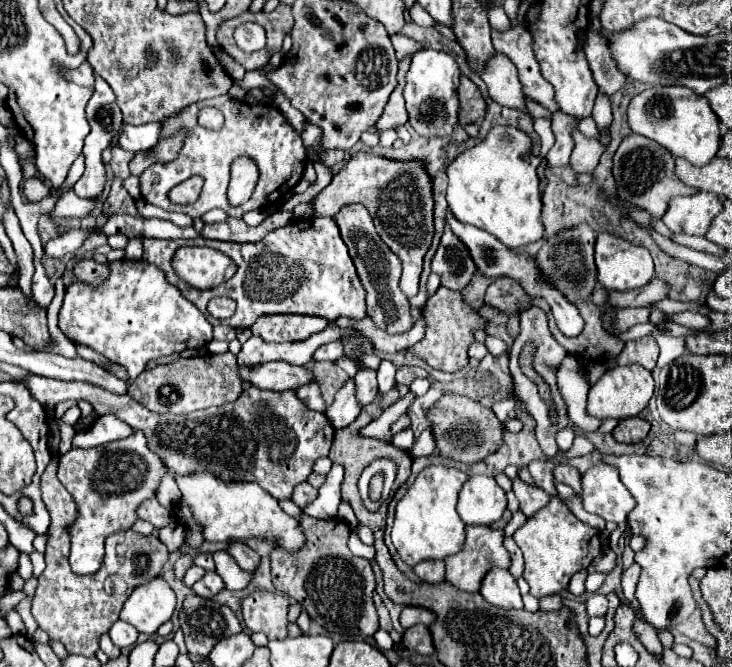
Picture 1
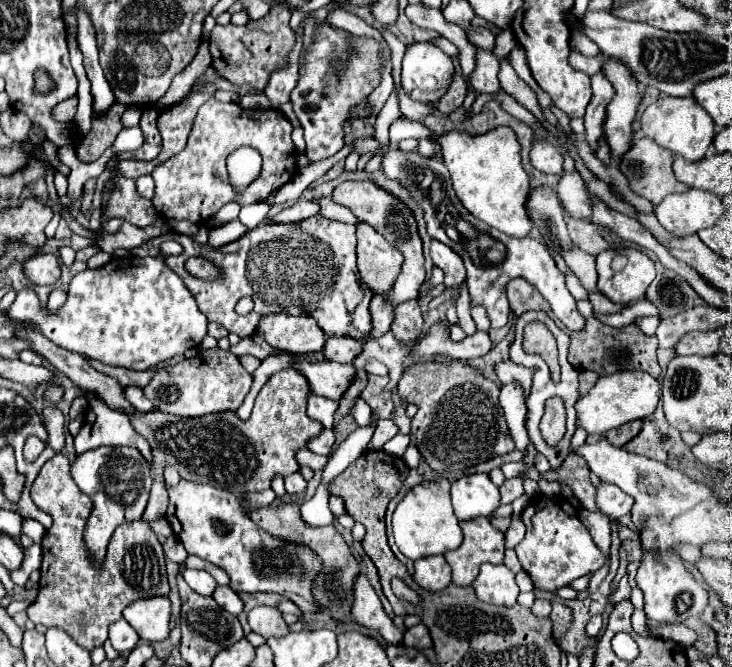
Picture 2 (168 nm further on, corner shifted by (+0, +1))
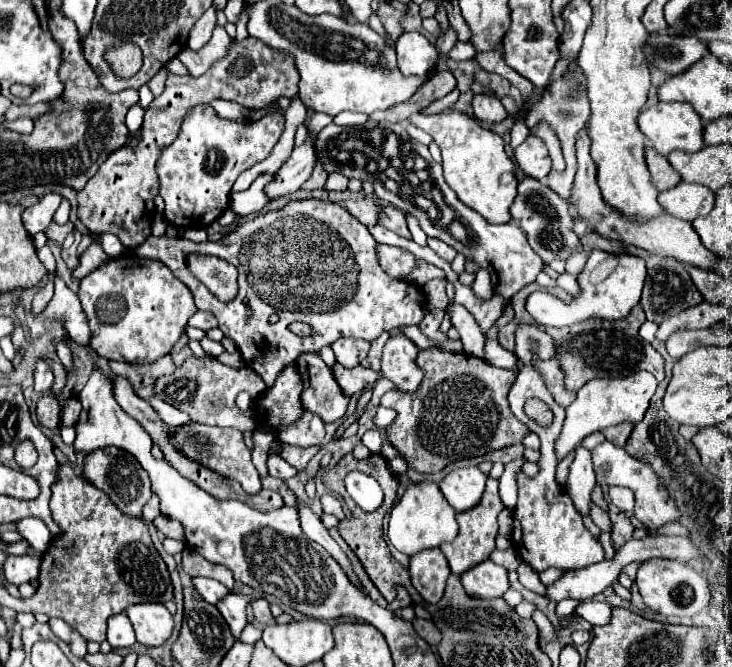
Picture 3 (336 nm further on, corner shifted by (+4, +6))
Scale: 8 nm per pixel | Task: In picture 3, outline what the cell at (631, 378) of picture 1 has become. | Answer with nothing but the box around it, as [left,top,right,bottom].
[556,372,656,458]

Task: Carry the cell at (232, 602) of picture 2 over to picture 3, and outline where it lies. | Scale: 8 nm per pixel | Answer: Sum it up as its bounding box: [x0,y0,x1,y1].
[218,594,262,640]

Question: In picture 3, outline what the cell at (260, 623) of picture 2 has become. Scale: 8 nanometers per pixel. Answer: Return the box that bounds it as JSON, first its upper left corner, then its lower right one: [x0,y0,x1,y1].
[252,598,272,624]

